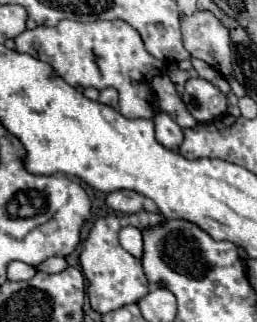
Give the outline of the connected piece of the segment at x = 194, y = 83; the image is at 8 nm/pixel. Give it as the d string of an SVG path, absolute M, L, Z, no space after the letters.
M191 77L185 83L181 99L187 111L201 123L209 123L215 117L227 113L227 97L219 89L215 89L209 81L199 77Z

